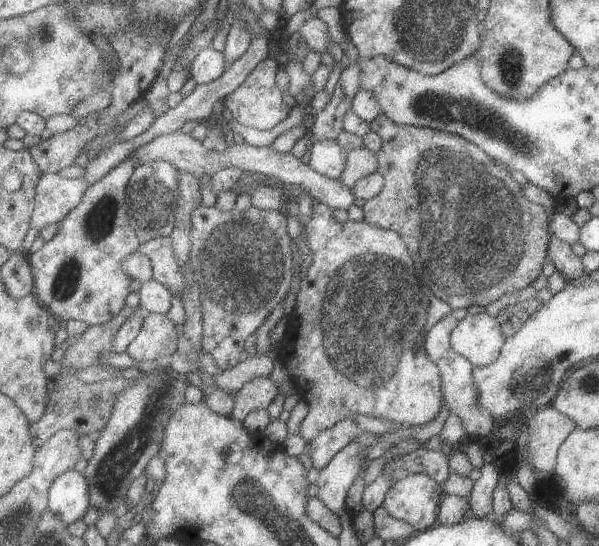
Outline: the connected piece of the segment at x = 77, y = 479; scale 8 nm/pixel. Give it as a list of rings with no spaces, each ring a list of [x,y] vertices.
[[[69,470],[52,483],[49,492],[50,510],[66,525],[84,519],[92,508],[89,481],[83,473]]]

